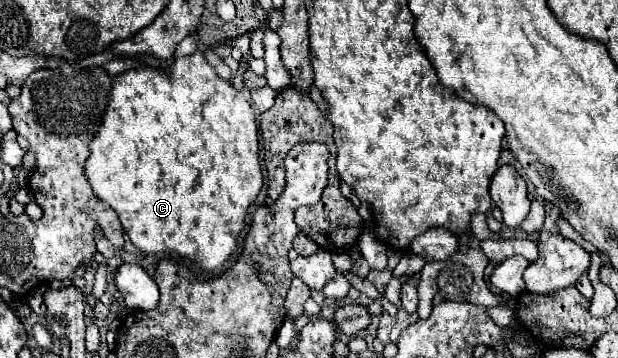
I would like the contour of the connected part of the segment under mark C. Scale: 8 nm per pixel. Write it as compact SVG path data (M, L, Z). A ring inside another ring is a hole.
M196 51L194 55L178 57L172 63L170 71L166 71L166 73L158 73L154 69L144 69L144 67L120 73L114 79L112 91L110 91L110 103L108 103L104 113L106 115L102 117L102 127L98 129L98 133L94 135L94 141L90 143L90 155L88 155L86 165L84 165L86 179L90 181L90 185L94 189L94 195L100 201L104 201L106 205L110 205L118 213L124 231L128 233L130 241L140 251L152 253L152 255L176 253L180 257L188 257L190 261L194 261L200 269L204 269L208 273L214 271L214 269L220 269L228 261L228 257L236 253L236 249L238 249L238 235L240 235L240 231L246 225L248 207L256 201L256 197L258 197L258 193L262 189L262 181L264 181L262 169L260 169L258 127L256 127L254 111L252 111L252 105L248 103L248 99L240 91L236 91L230 81L220 79L214 73L214 69L206 63L202 51Z

